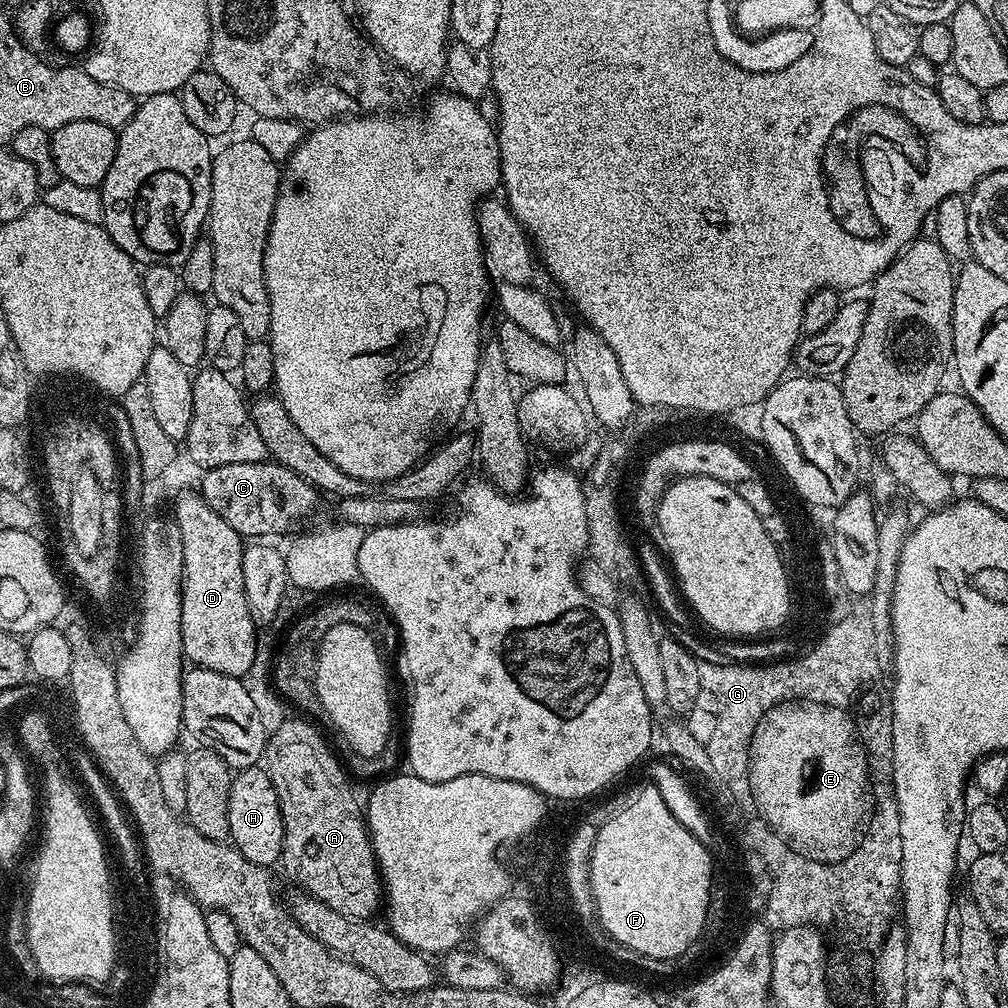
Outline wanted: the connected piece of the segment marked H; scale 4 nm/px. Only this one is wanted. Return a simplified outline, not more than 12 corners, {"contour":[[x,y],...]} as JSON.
{"contour":[[263,767],[230,786],[231,843],[272,866],[284,848],[278,794]]}

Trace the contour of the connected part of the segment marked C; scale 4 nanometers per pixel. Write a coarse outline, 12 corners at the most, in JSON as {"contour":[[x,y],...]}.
{"contour":[[271,459],[203,473],[199,493],[242,538],[276,538],[321,493]]}

